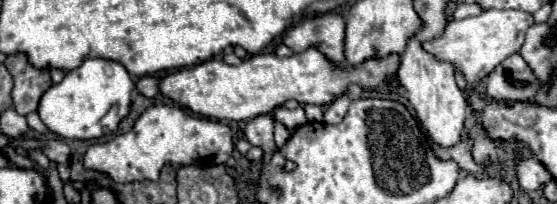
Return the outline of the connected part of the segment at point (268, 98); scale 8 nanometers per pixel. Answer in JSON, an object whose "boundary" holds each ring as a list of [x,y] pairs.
{"boundary":[[[316,48],[292,54],[290,58],[280,58],[276,54],[254,54],[242,60],[238,66],[230,66],[218,58],[212,58],[196,66],[166,74],[160,78],[158,88],[166,98],[174,100],[178,106],[186,106],[194,114],[240,122],[252,120],[260,114],[272,114],[286,100],[328,106],[338,96],[342,96],[350,84],[376,88],[378,84],[394,78],[392,74],[398,70],[398,62],[400,56],[390,54],[388,58],[370,58],[352,70],[338,70]]]}

